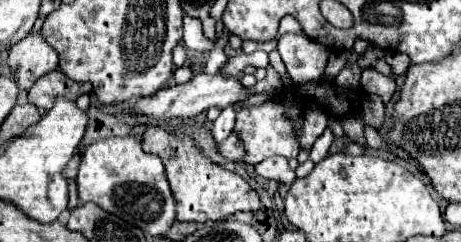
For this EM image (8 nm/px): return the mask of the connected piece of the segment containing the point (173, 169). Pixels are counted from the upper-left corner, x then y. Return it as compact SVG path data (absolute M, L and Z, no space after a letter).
M148 128L142 146L148 154L158 154L166 168L166 178L176 202L176 220L178 222L216 222L228 218L240 210L256 212L260 208L260 196L250 188L250 184L240 178L238 174L224 170L222 166L210 162L194 144L192 140L178 138L176 134L168 134L162 128Z

